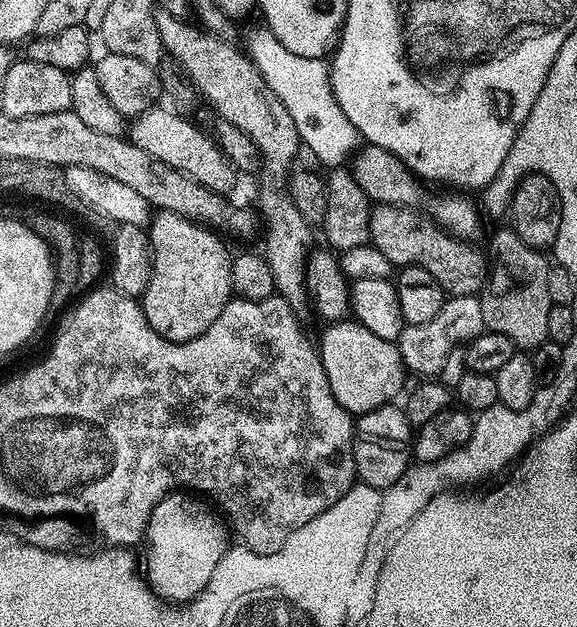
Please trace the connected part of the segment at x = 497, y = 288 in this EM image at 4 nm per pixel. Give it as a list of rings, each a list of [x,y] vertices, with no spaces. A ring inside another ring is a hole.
[[[513,228],[499,230],[491,238],[487,281],[477,297],[481,304],[481,316],[486,329],[509,336],[520,351],[530,352],[548,341],[549,312],[552,302],[549,298],[548,275],[552,263],[538,246],[530,246],[517,236]]]

